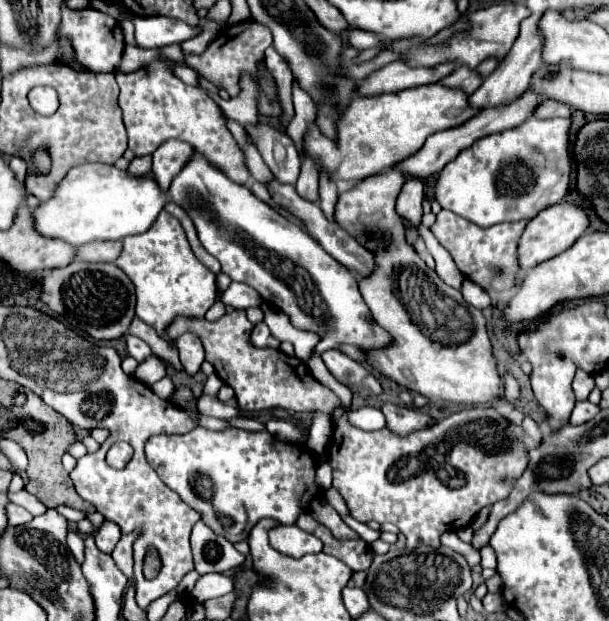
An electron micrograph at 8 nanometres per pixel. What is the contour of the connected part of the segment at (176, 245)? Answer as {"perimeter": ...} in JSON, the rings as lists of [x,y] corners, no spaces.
{"perimeter":[[[161,211],[161,215],[157,217],[157,221],[151,225],[149,231],[137,237],[125,237],[123,251],[117,257],[115,265],[123,269],[125,275],[135,285],[137,317],[145,321],[147,325],[151,325],[157,331],[157,335],[165,339],[169,345],[175,345],[175,343],[167,337],[165,329],[177,317],[201,319],[215,301],[223,301],[225,306],[234,305],[235,309],[247,309],[263,303],[257,291],[245,283],[238,282],[235,299],[234,282],[223,293],[219,293],[215,283],[217,275],[197,261],[197,257],[189,249],[189,241],[181,223],[175,217],[171,217],[167,211]]]}

